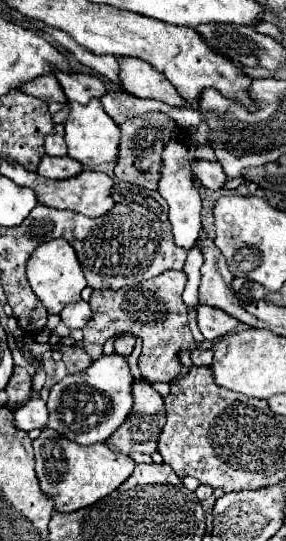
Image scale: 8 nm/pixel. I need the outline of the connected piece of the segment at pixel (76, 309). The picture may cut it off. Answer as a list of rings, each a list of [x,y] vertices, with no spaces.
[[[79,300],[75,304],[69,304],[63,308],[63,312],[59,314],[61,320],[69,326],[69,328],[83,328],[87,324],[87,320],[91,318],[91,308],[89,302]]]

